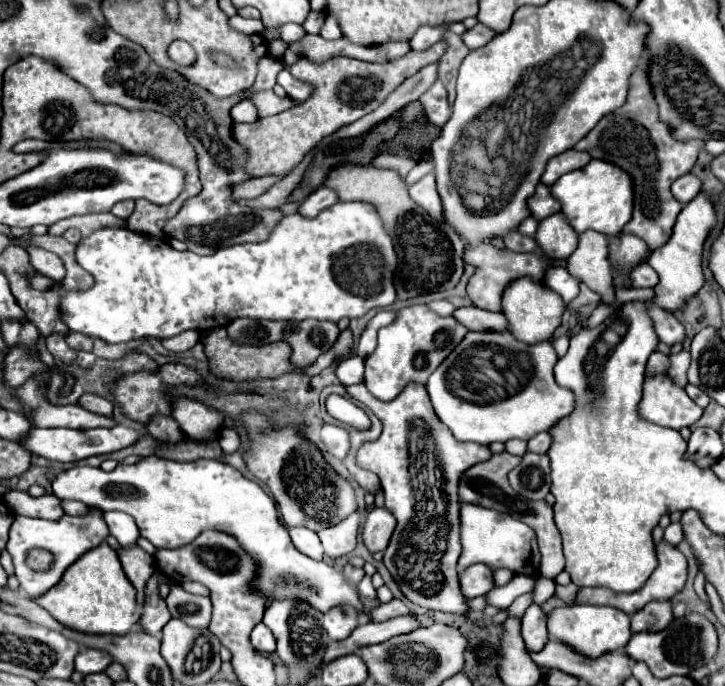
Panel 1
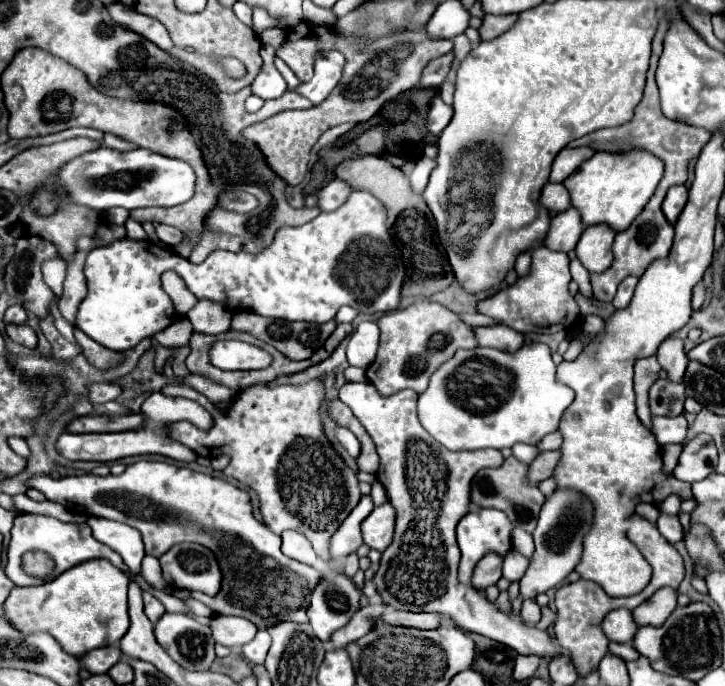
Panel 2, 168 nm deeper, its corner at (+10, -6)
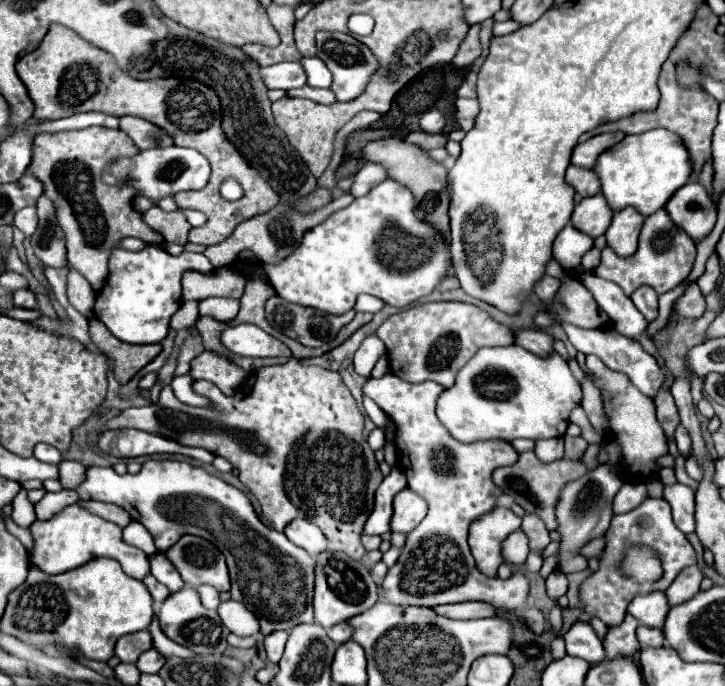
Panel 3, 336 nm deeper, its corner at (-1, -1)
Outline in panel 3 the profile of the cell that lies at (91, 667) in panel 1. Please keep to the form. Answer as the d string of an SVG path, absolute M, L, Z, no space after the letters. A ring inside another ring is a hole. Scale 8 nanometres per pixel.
M144 629L130 635L122 635L116 643L116 657L120 657L122 663L136 663L140 653L148 649L152 649L152 635L148 629Z

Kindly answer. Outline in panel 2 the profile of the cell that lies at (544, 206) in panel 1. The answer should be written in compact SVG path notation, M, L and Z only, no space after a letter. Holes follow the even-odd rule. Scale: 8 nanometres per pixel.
M545 184L539 202L545 210L549 210L549 214L559 214L571 206L569 194L565 192L563 184Z

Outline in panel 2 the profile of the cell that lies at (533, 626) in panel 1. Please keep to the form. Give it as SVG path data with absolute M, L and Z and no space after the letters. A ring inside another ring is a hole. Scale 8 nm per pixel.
M525 600L523 608L521 608L521 620L525 620L525 624L537 624L541 620L541 612L535 600Z

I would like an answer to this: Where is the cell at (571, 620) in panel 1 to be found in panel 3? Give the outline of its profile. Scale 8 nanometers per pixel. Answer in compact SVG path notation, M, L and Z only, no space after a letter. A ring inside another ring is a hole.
M664 591L640 593L628 605L628 613L648 627L662 627L664 615L668 615L668 611L670 611L670 605Z

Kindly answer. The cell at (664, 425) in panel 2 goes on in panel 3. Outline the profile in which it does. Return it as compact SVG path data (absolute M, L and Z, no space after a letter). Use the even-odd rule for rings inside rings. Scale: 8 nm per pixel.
M678 425L678 429L676 429L676 445L678 445L678 451L682 453L682 457L690 457L690 435L682 425Z

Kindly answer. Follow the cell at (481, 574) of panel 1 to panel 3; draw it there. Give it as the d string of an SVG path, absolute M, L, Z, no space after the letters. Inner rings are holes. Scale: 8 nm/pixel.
M522 529L514 531L506 541L504 541L504 559L506 563L514 563L514 565L524 565L526 557L530 553L530 547L528 547L528 537L524 535Z

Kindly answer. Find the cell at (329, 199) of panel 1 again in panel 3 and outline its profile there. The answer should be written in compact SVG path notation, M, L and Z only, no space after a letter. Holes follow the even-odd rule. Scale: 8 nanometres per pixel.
M366 163L356 175L354 175L354 185L350 189L350 193L354 197L362 197L366 195L370 189L374 189L378 183L382 183L384 179L388 179L386 167L380 163Z

